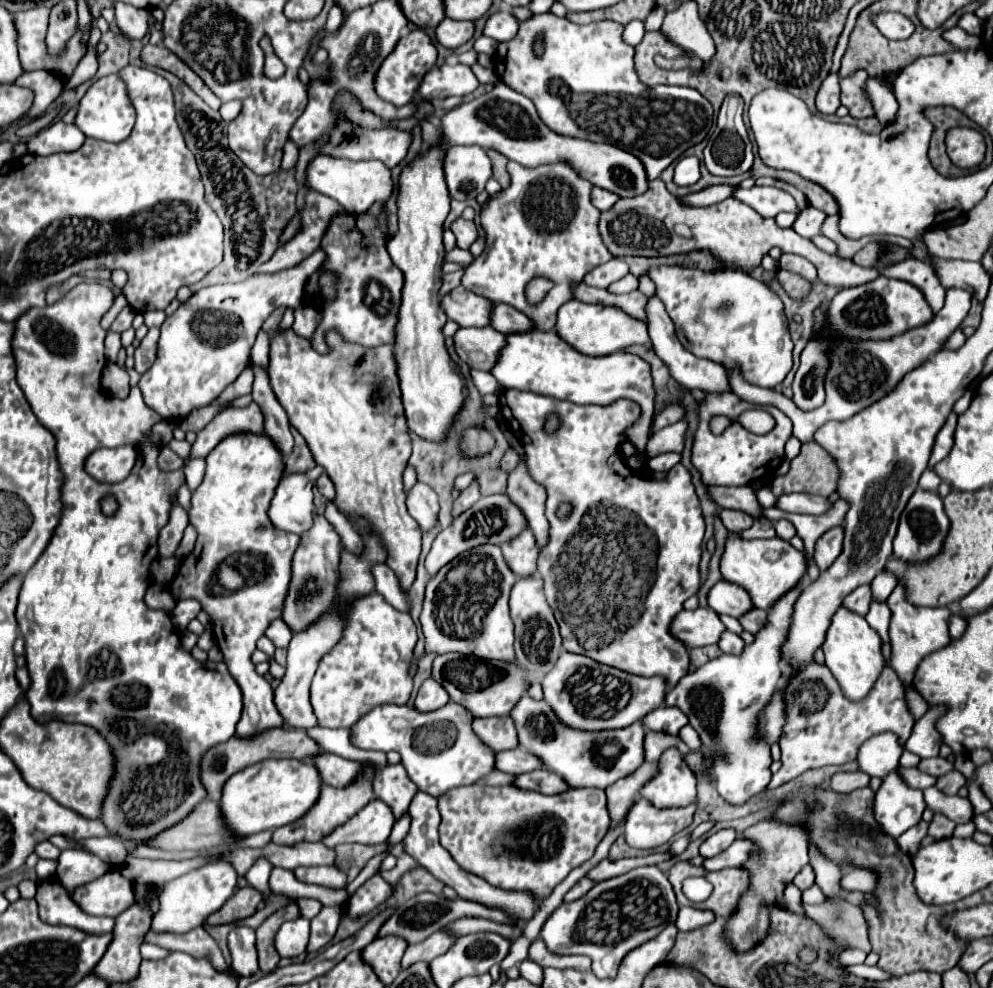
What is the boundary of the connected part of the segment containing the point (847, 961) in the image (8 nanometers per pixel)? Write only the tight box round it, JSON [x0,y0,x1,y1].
[839,950,866,966]

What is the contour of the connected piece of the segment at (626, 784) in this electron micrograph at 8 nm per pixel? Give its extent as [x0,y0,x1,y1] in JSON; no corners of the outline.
[606,762,656,826]

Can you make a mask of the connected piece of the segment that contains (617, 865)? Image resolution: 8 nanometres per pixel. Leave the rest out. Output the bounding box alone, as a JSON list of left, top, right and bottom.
[586,852,668,882]

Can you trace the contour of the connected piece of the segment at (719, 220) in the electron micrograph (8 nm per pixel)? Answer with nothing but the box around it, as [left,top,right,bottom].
[600,178,878,288]

